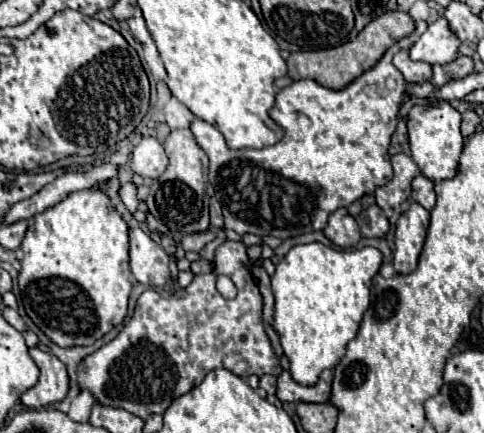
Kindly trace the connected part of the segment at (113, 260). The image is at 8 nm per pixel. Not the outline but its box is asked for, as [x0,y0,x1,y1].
[18,188,130,346]

